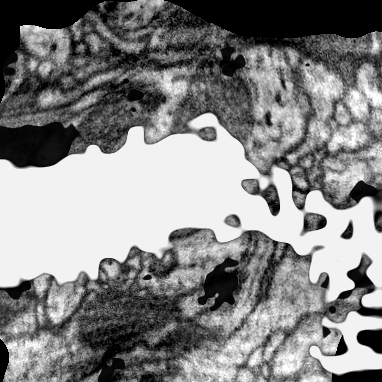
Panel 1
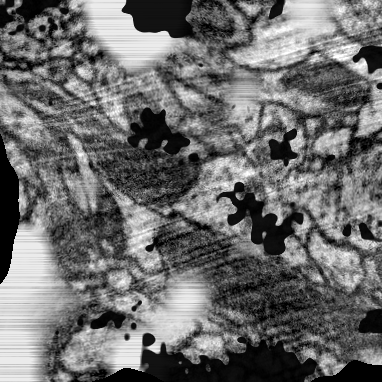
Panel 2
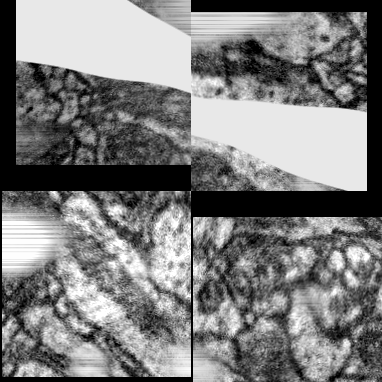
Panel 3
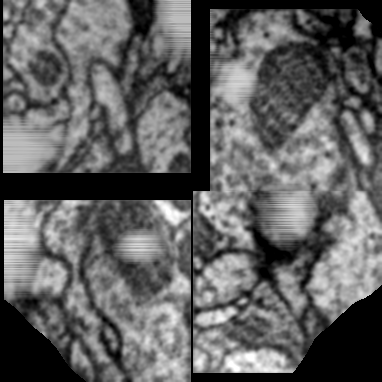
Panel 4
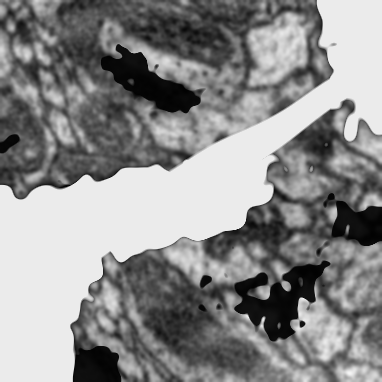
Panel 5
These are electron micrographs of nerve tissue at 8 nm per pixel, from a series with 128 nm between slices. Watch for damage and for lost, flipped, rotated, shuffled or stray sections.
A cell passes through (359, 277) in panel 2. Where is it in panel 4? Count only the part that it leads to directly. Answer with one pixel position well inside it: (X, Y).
(228, 278)

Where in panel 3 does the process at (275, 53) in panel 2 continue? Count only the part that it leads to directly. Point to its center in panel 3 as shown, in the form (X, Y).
(296, 38)

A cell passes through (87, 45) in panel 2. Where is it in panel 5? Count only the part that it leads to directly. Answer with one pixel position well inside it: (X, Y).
(43, 57)

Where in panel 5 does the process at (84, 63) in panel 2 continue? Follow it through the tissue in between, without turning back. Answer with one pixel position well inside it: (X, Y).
(53, 94)

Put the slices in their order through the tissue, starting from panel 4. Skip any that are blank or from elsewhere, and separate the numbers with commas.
4, 1, 3, 5, 2

